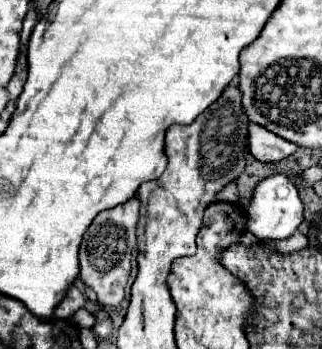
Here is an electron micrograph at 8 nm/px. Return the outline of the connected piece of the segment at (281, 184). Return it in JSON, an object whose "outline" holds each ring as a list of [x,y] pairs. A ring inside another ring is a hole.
{"outline":[[[275,174],[257,184],[253,198],[251,198],[251,206],[247,210],[247,216],[249,216],[247,230],[253,232],[259,240],[265,240],[265,238],[285,240],[285,238],[293,236],[303,222],[303,202],[301,202],[299,192],[293,186],[293,182],[283,174]]]}

